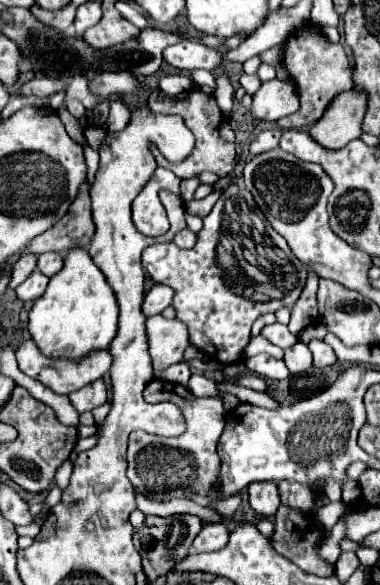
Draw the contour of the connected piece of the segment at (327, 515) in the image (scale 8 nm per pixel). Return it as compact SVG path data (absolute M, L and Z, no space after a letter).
M338 502L338 504L324 504L322 508L318 508L318 512L314 514L316 516L316 522L318 524L322 524L322 528L324 530L330 530L334 524L336 524L336 520L338 520L338 516L340 514L344 514L344 502Z

